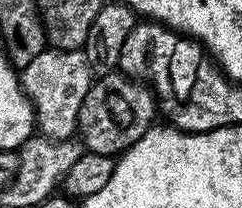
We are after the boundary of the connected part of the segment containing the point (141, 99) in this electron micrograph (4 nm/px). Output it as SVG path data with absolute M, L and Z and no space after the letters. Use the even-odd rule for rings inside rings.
M122 73L101 75L85 93L85 101L81 101L77 135L87 151L118 157L141 141L156 119L157 104L150 87Z

